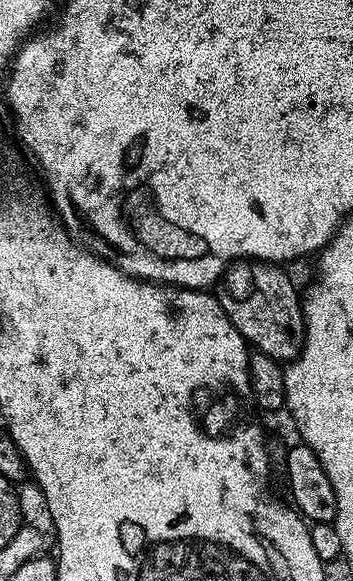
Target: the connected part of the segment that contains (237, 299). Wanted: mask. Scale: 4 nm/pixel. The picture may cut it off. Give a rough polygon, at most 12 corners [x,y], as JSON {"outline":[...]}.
{"outline":[[237,258],[219,281],[227,318],[288,362],[305,340],[284,267]]}

